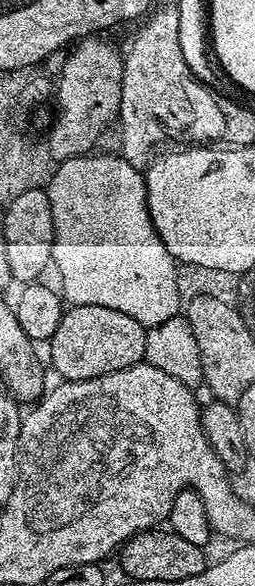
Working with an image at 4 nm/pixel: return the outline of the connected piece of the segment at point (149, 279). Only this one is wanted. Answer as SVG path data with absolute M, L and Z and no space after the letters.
M89 153L76 156L61 162L52 172L52 176L46 183L48 200L50 201L50 213L54 221L54 241L52 242L52 263L60 270L60 283L62 295L72 305L106 305L106 309L118 309L118 313L126 313L126 317L135 315L148 315L148 328L156 326L156 315L168 315L170 318L179 316L182 311L182 299L180 303L180 279L176 276L178 264L170 257L166 245L158 237L154 225L150 221L148 202L146 201L146 185L144 184L144 171L139 167L130 165L124 156L119 153L113 155L96 155Z

